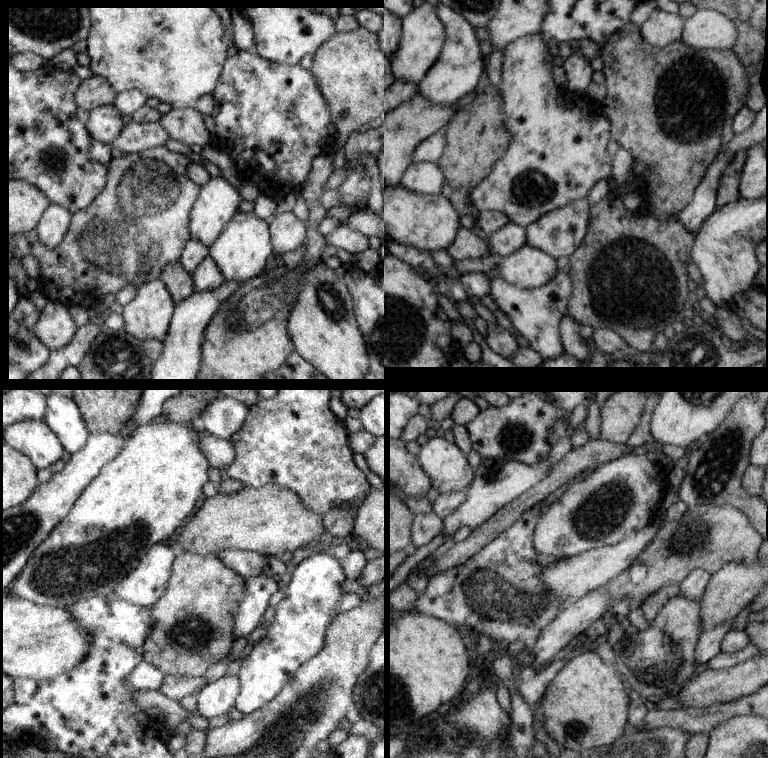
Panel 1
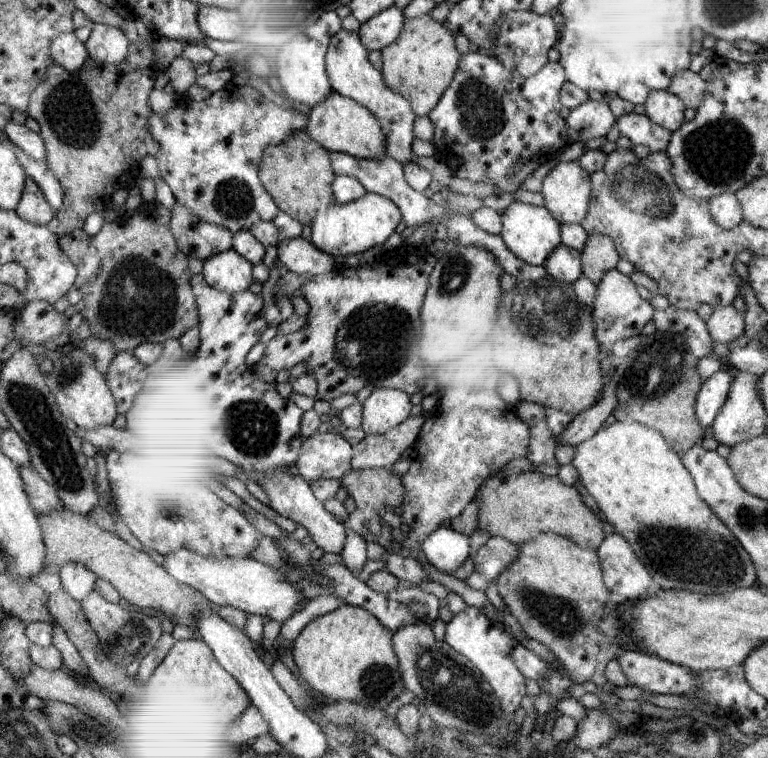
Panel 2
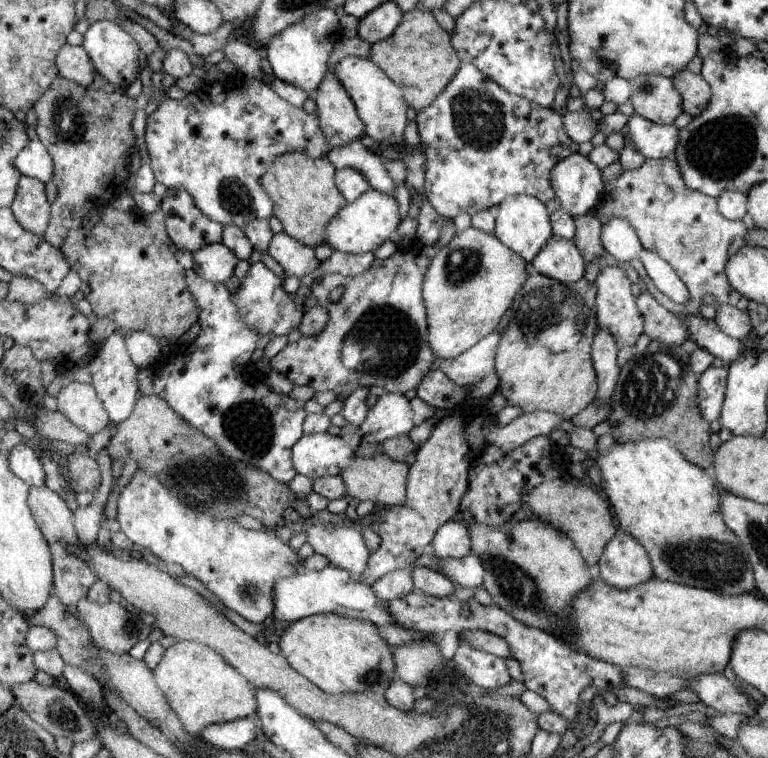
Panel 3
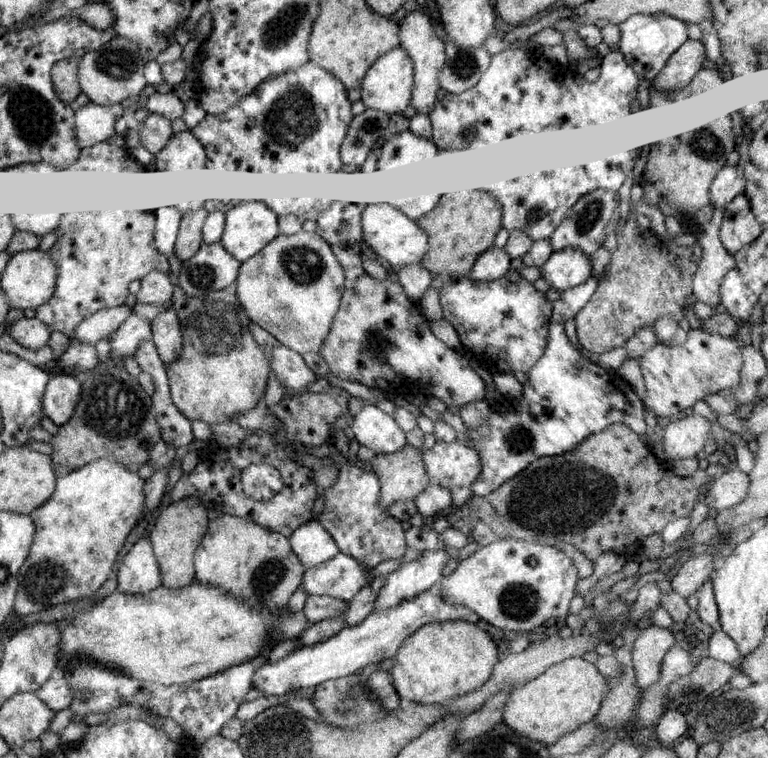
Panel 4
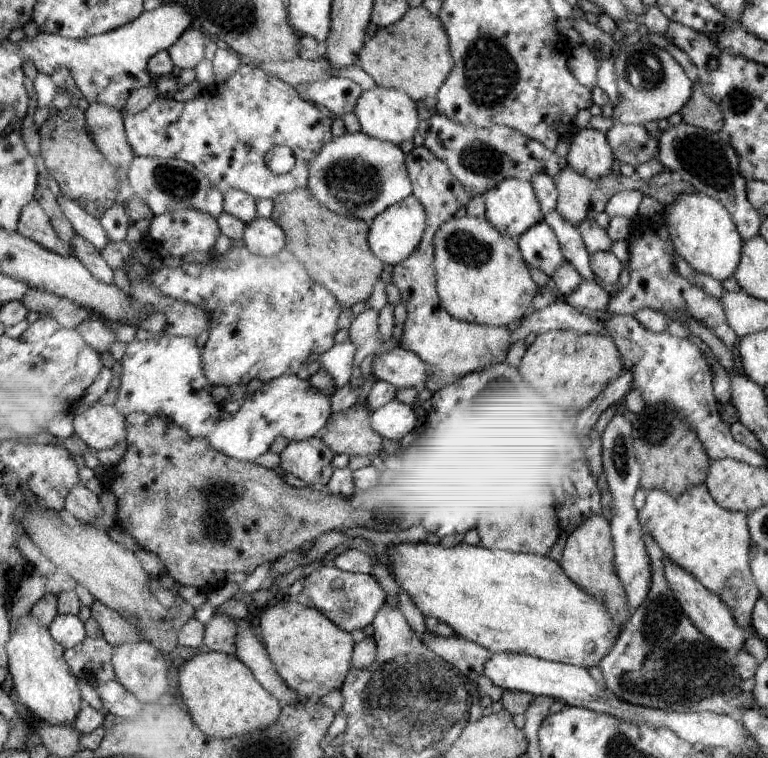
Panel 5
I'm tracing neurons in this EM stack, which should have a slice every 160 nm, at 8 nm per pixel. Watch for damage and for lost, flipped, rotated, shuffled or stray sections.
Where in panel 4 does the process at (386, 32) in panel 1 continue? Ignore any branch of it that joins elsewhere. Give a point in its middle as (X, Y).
(382, 0)

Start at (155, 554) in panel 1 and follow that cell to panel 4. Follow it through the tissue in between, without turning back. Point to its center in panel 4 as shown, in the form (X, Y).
(139, 572)

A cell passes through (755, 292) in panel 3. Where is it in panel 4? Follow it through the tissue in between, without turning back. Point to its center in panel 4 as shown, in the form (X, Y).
(29, 282)

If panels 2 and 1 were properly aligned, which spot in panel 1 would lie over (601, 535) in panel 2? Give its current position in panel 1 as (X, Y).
(169, 546)

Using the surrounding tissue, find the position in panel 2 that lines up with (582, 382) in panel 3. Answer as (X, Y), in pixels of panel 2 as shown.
(582, 382)

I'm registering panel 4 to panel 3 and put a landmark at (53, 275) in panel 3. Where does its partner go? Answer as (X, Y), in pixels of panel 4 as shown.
(716, 291)

